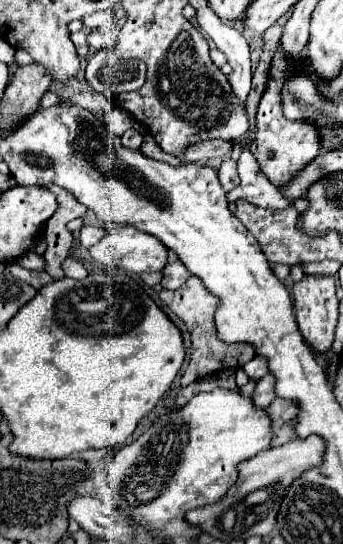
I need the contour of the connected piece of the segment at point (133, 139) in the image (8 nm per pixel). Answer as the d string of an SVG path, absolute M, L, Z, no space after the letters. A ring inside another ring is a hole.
M130 128L130 130L126 130L126 132L120 136L120 140L122 140L122 146L126 146L126 148L130 148L130 150L138 150L140 144L142 144L142 140L144 140L144 136L142 136L138 130Z

